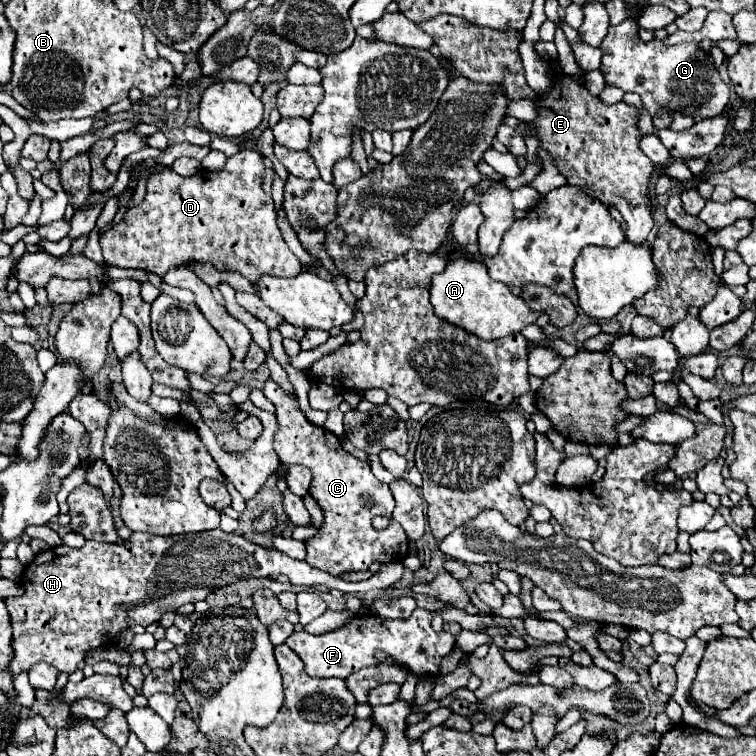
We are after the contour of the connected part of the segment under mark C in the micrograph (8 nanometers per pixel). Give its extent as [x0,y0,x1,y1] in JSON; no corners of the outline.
[264,379,408,577]

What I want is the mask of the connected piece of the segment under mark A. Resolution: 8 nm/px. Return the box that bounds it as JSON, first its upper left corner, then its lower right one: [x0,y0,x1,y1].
[430,259,538,341]

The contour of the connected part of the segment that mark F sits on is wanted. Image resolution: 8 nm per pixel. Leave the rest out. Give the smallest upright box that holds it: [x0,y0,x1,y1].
[286,607,456,679]

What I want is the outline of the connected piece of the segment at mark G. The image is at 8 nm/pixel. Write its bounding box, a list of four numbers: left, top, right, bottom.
[600,19,730,119]

